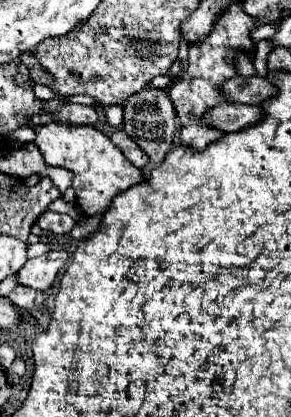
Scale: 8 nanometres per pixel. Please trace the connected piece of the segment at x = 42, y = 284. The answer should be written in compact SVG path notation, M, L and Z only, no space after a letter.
M50 251L46 255L28 259L24 263L22 271L16 273L18 285L30 287L36 291L48 291L54 285L60 271L64 269L66 261L68 261L66 251Z

